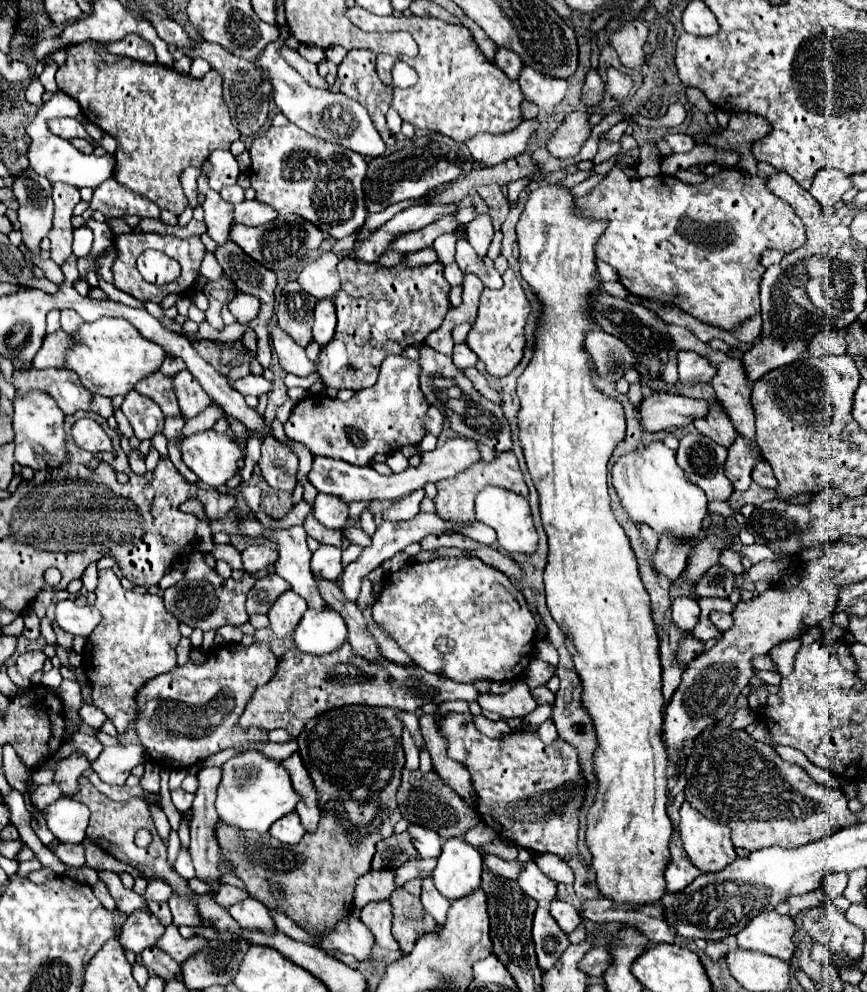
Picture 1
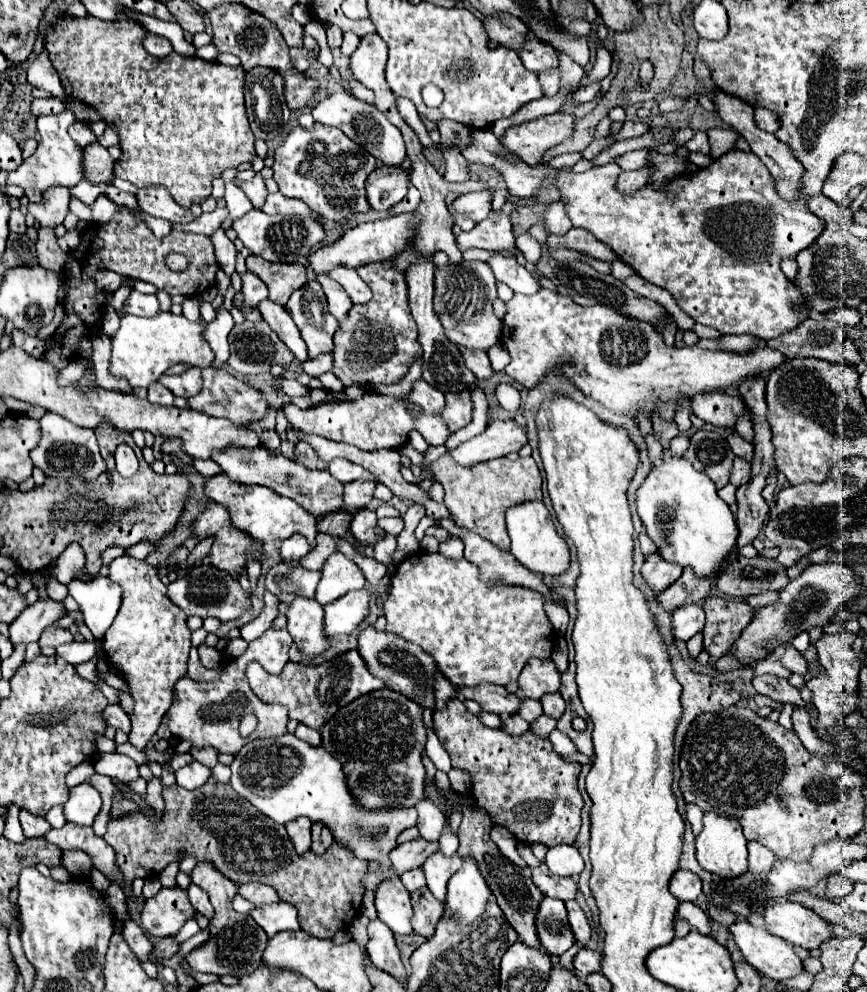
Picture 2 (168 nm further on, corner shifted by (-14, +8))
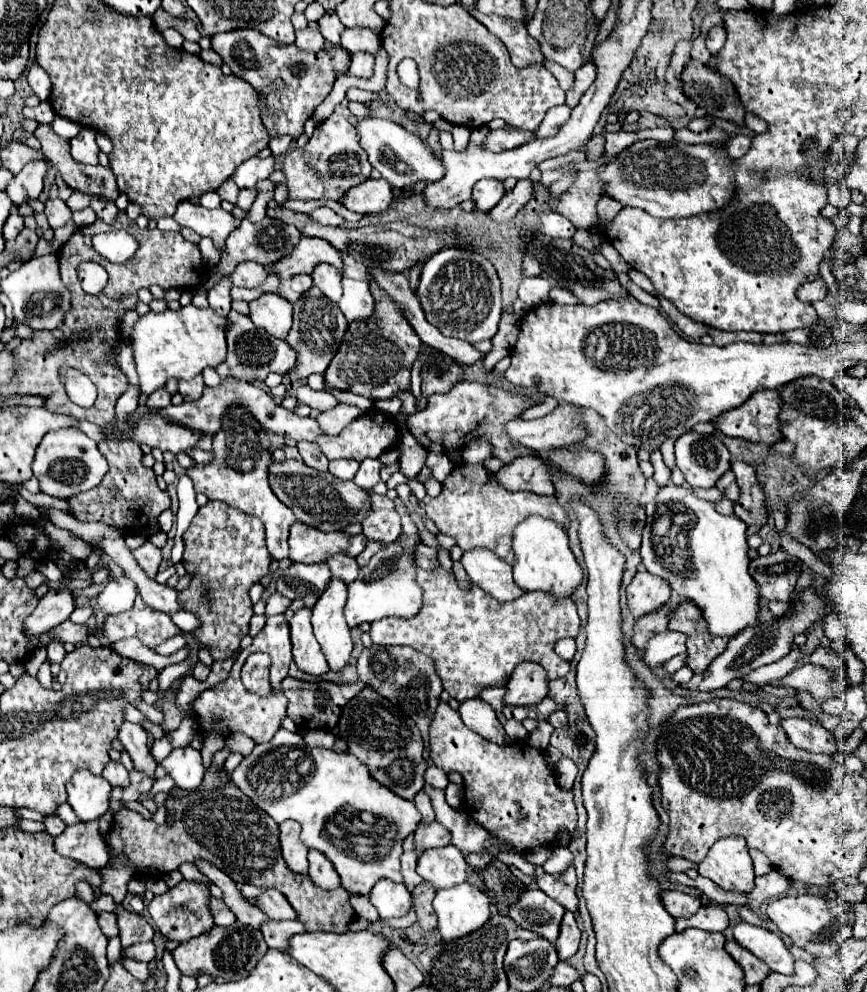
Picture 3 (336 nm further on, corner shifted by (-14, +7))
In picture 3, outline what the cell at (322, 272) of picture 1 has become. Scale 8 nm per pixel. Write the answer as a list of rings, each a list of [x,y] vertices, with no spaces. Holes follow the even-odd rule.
[[[343,275],[343,297],[339,301],[339,307],[347,321],[359,321],[359,319],[369,319],[373,313],[373,297],[369,291],[369,283],[357,281],[351,277]]]

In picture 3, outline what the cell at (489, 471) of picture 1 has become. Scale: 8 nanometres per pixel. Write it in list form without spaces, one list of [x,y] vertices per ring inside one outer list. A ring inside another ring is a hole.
[[[461,461],[453,467],[453,471],[443,481],[443,491],[425,505],[425,511],[427,517],[435,523],[435,527],[441,533],[451,535],[461,549],[481,545],[491,549],[497,557],[501,557],[507,563],[513,563],[513,549],[511,549],[513,529],[525,517],[543,515],[547,519],[557,521],[563,529],[567,529],[569,525],[569,519],[565,511],[557,505],[555,497],[535,495],[527,491],[507,491],[499,485],[497,475],[491,473],[483,463],[467,463],[467,461]]]

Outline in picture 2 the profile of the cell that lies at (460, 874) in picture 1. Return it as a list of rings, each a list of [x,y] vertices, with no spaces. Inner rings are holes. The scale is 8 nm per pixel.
[[[463,858],[463,866],[455,872],[447,884],[445,908],[449,916],[459,924],[471,924],[485,912],[485,904],[491,898],[491,890],[487,888],[475,860]]]

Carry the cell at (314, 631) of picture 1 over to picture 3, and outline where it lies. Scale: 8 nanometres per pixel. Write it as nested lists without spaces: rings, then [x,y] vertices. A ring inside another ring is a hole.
[[[405,539],[405,547],[401,541],[389,543],[385,549],[375,553],[369,565],[361,567],[359,579],[349,583],[349,597],[343,609],[347,625],[359,627],[361,623],[377,621],[383,617],[413,617],[421,607],[421,589],[415,583],[415,545],[417,539]]]

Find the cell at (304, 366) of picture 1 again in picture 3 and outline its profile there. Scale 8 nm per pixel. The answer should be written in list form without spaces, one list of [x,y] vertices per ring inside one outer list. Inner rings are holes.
[[[263,293],[259,299],[249,303],[251,309],[251,321],[269,331],[273,337],[287,339],[287,333],[291,329],[291,303],[277,293]]]

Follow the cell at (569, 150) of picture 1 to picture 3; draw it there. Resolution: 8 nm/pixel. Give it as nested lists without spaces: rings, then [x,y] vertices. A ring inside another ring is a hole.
[[[507,125],[503,129],[489,131],[485,145],[487,145],[487,149],[497,153],[497,151],[505,151],[505,149],[515,149],[533,139],[535,139],[533,131],[523,131],[523,129],[515,129],[511,125]]]

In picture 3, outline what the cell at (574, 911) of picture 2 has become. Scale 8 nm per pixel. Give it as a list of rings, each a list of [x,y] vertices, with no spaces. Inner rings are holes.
[[[565,913],[563,917],[563,923],[561,923],[561,935],[557,939],[557,953],[559,953],[559,959],[565,961],[569,957],[573,957],[579,949],[579,943],[581,943],[581,931],[575,923],[575,917],[573,913]]]

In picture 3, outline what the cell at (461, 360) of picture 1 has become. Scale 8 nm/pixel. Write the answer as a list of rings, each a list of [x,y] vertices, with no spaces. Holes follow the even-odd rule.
[[[447,247],[429,257],[419,281],[419,301],[425,317],[443,335],[461,337],[469,343],[493,339],[501,319],[501,297],[497,297],[499,277],[495,267],[479,253]]]

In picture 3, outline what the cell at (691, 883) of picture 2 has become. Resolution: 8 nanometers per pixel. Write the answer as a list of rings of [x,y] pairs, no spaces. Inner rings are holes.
[[[673,889],[663,893],[663,905],[667,905],[667,911],[679,919],[679,917],[691,917],[701,907],[701,897],[693,897],[685,891]]]

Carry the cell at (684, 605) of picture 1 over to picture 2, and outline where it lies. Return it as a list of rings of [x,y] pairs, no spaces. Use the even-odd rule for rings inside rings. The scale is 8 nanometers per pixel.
[[[691,604],[687,608],[677,608],[673,612],[671,634],[675,640],[687,642],[697,632],[701,632],[703,624],[705,624],[705,616],[703,616],[703,608],[699,608],[699,604]]]

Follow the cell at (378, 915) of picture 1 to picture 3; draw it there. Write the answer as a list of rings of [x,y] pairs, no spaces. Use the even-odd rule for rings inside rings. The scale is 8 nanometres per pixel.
[[[381,879],[369,897],[383,921],[405,917],[411,909],[411,893],[403,883],[395,883],[391,879]]]

